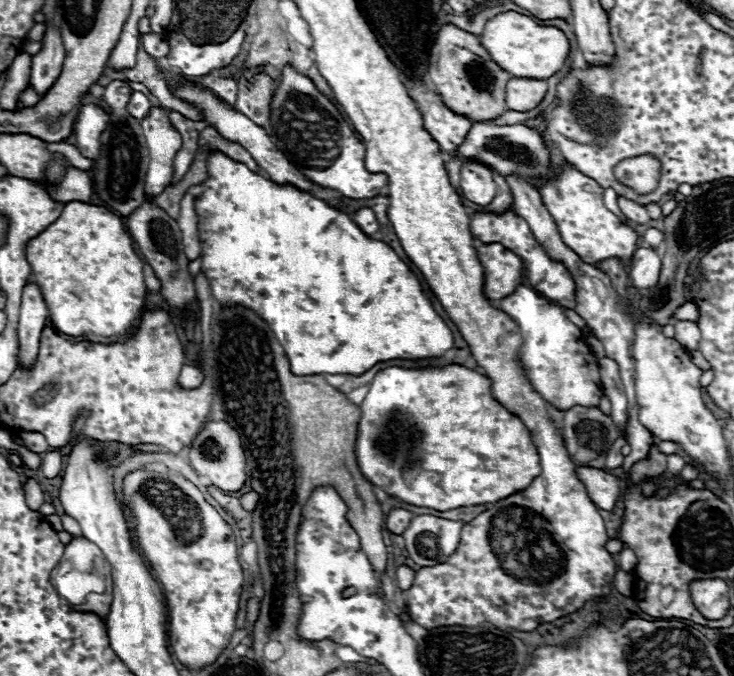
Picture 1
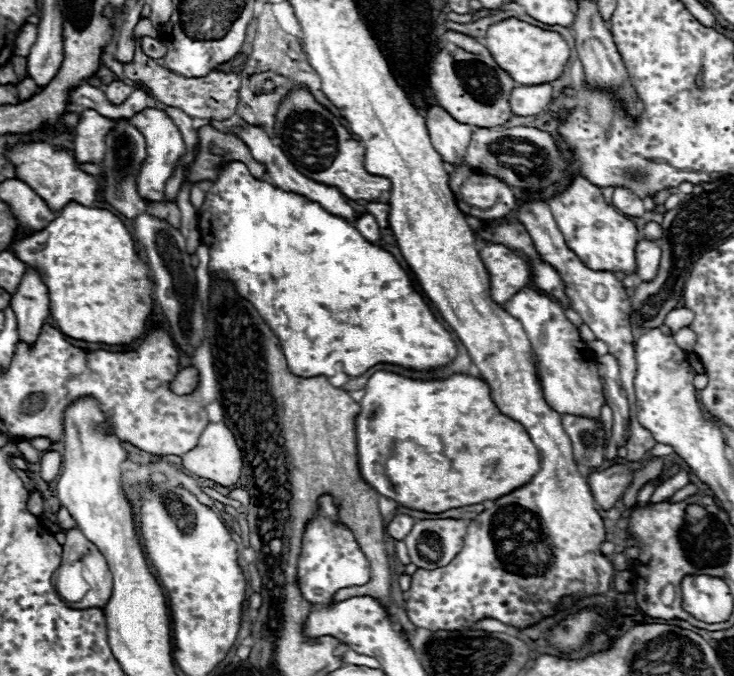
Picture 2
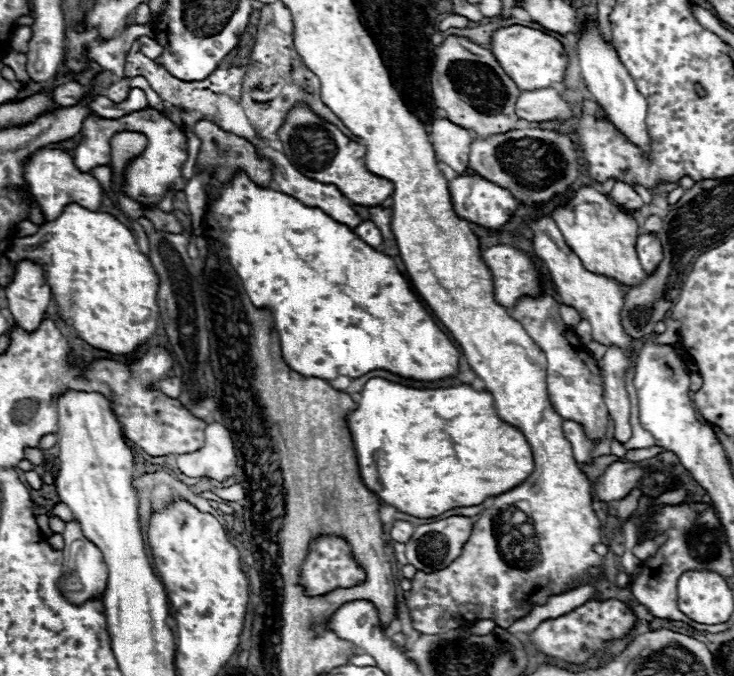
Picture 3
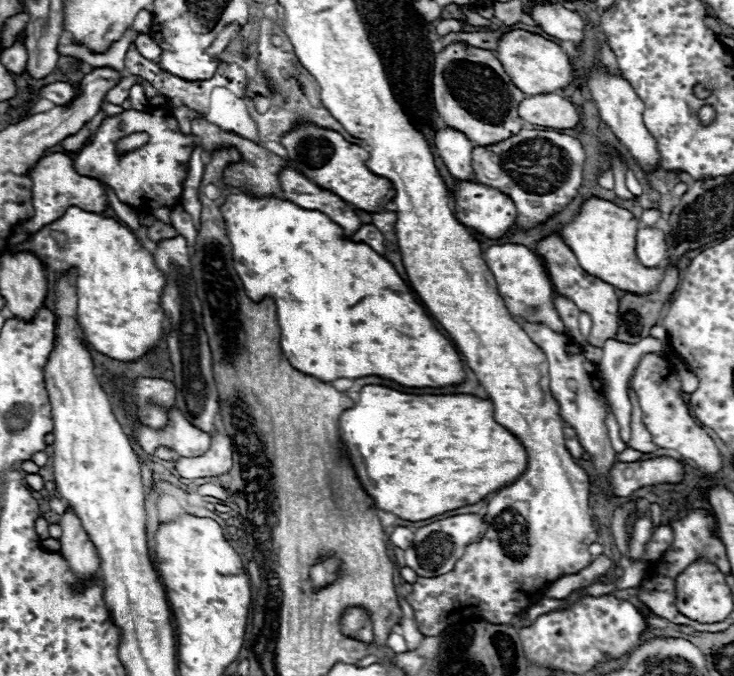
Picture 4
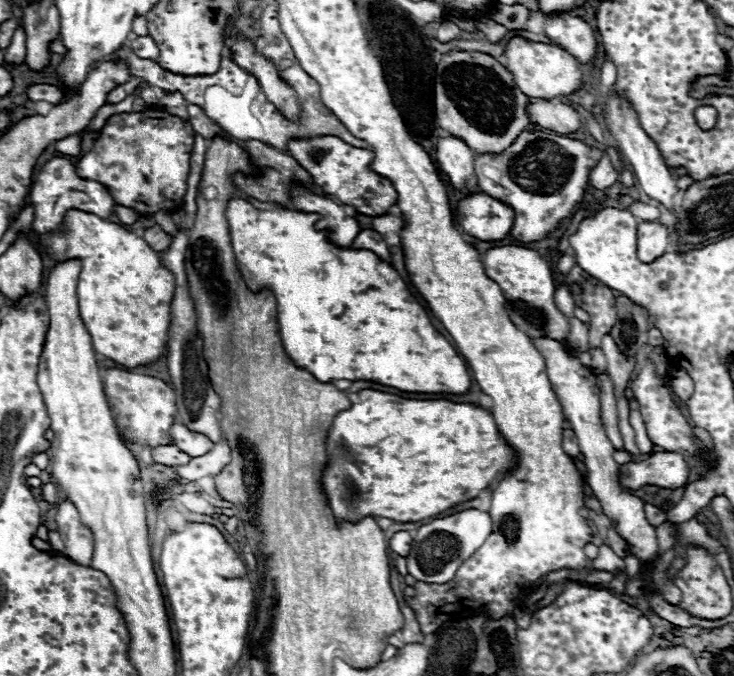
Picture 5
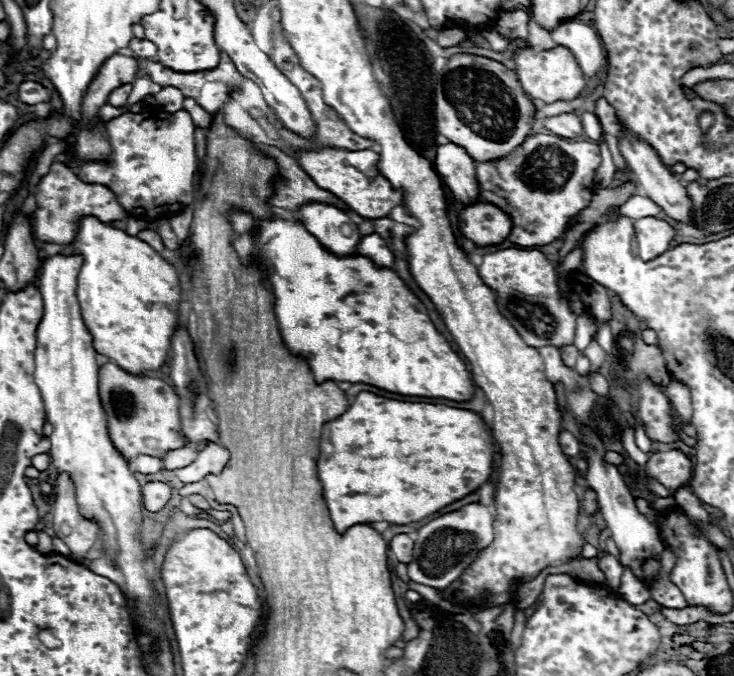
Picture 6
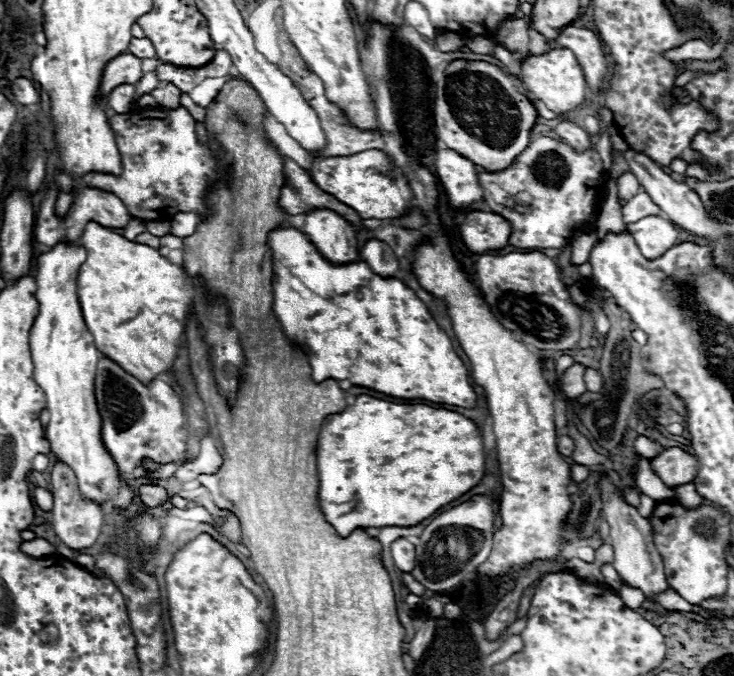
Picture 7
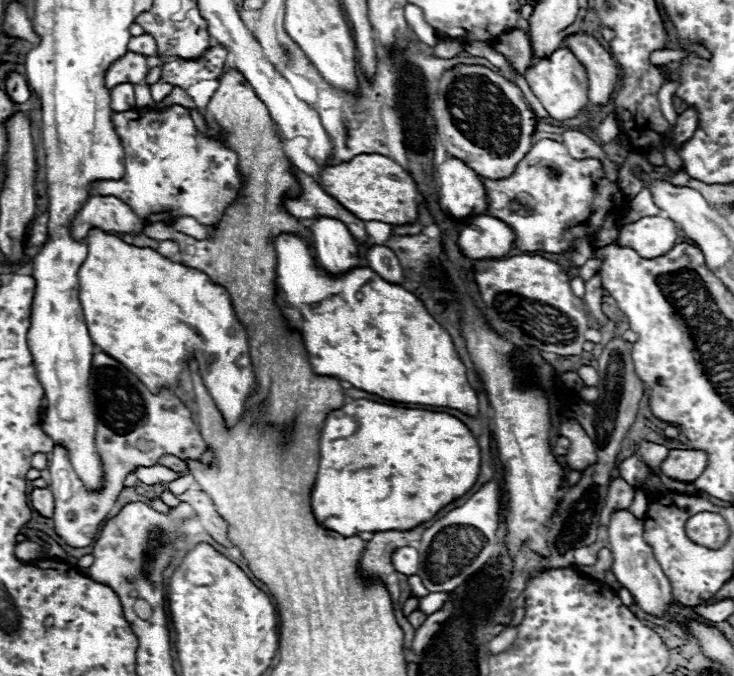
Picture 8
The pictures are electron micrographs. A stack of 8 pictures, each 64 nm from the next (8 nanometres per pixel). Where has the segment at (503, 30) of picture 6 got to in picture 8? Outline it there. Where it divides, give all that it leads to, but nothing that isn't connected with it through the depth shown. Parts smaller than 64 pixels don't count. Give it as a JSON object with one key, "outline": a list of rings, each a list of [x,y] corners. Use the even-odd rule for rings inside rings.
{"outline":[[[508,30],[492,42],[492,46],[512,64],[518,74],[526,74],[530,64],[534,64],[530,40],[522,30]]]}

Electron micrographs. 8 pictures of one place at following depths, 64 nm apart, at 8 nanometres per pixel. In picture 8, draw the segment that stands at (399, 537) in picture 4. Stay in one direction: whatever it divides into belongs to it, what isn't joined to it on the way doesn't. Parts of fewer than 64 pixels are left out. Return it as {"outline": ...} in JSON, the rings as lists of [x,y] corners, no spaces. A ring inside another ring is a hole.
{"outline":[[[404,546],[396,554],[392,554],[392,562],[400,574],[412,576],[418,572],[418,552],[410,546]]]}

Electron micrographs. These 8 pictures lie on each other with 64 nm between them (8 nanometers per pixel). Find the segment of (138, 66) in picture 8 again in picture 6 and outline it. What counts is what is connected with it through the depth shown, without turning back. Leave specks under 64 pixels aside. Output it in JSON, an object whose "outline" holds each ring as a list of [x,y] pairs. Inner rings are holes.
{"outline":[[[114,54],[106,60],[92,80],[86,96],[84,96],[84,122],[92,122],[98,114],[98,108],[106,104],[110,92],[122,84],[132,84],[138,76],[138,60],[134,56]]]}

